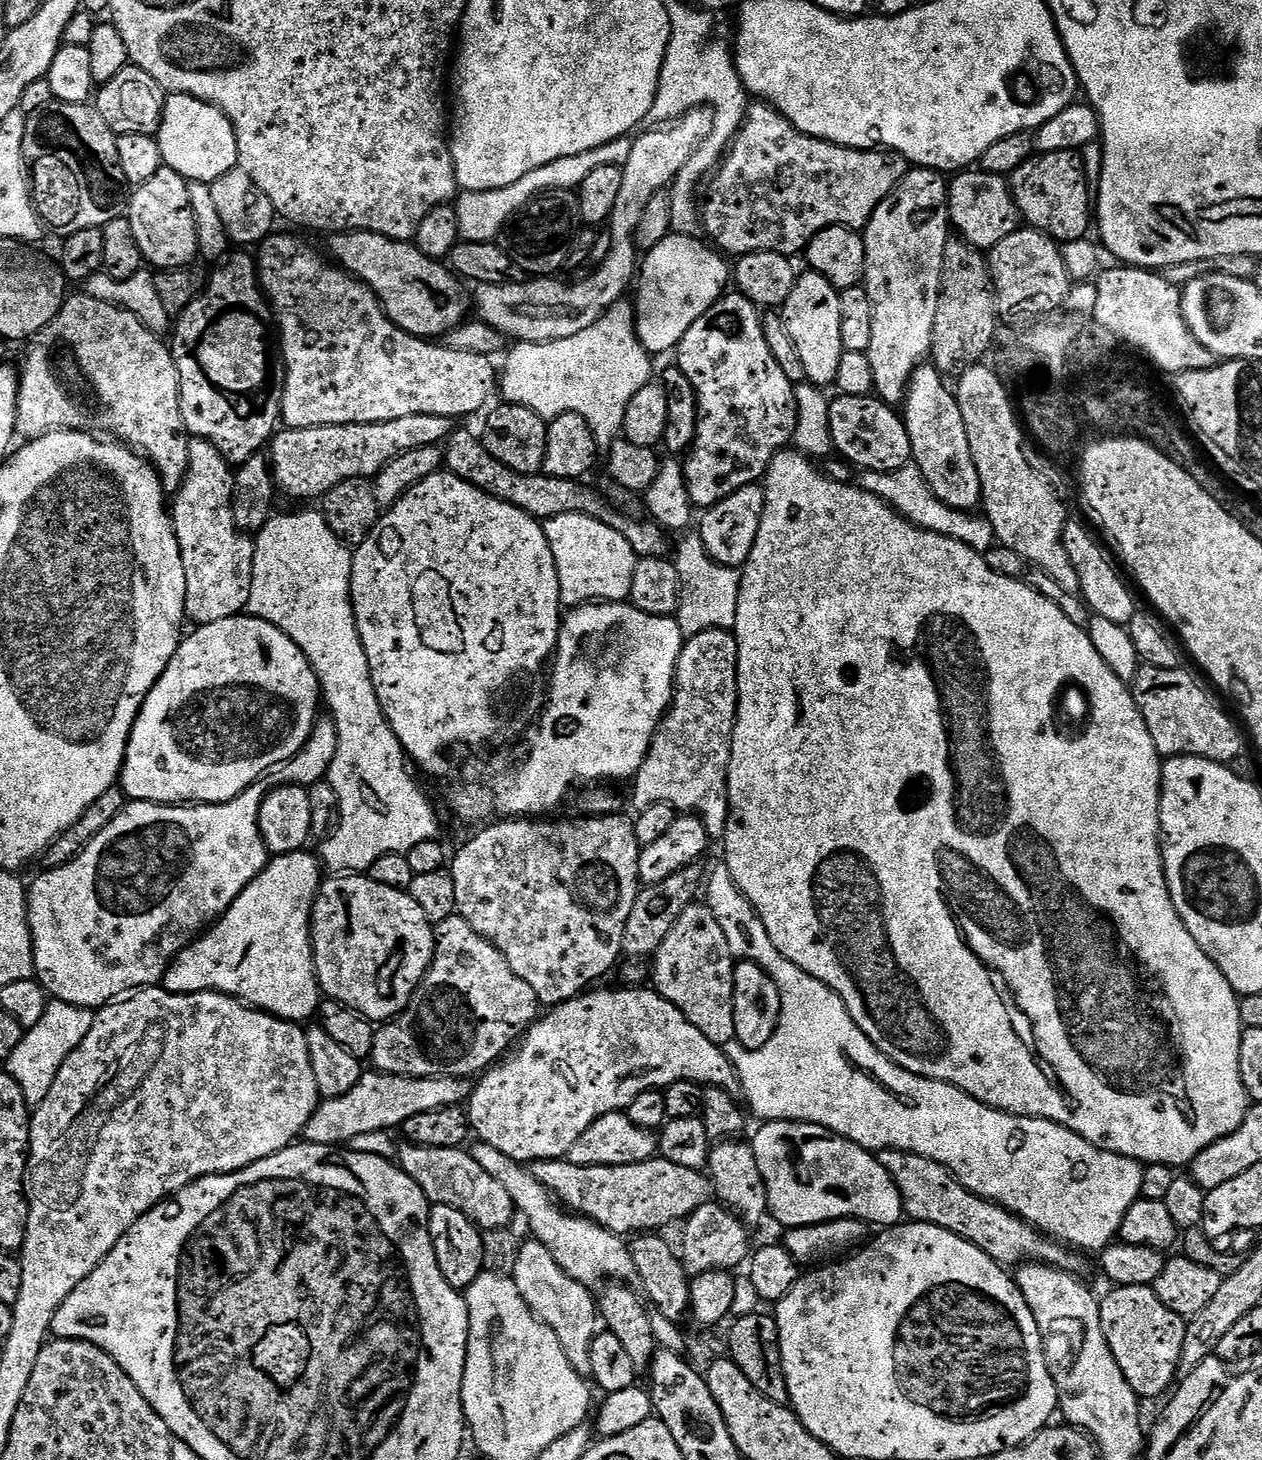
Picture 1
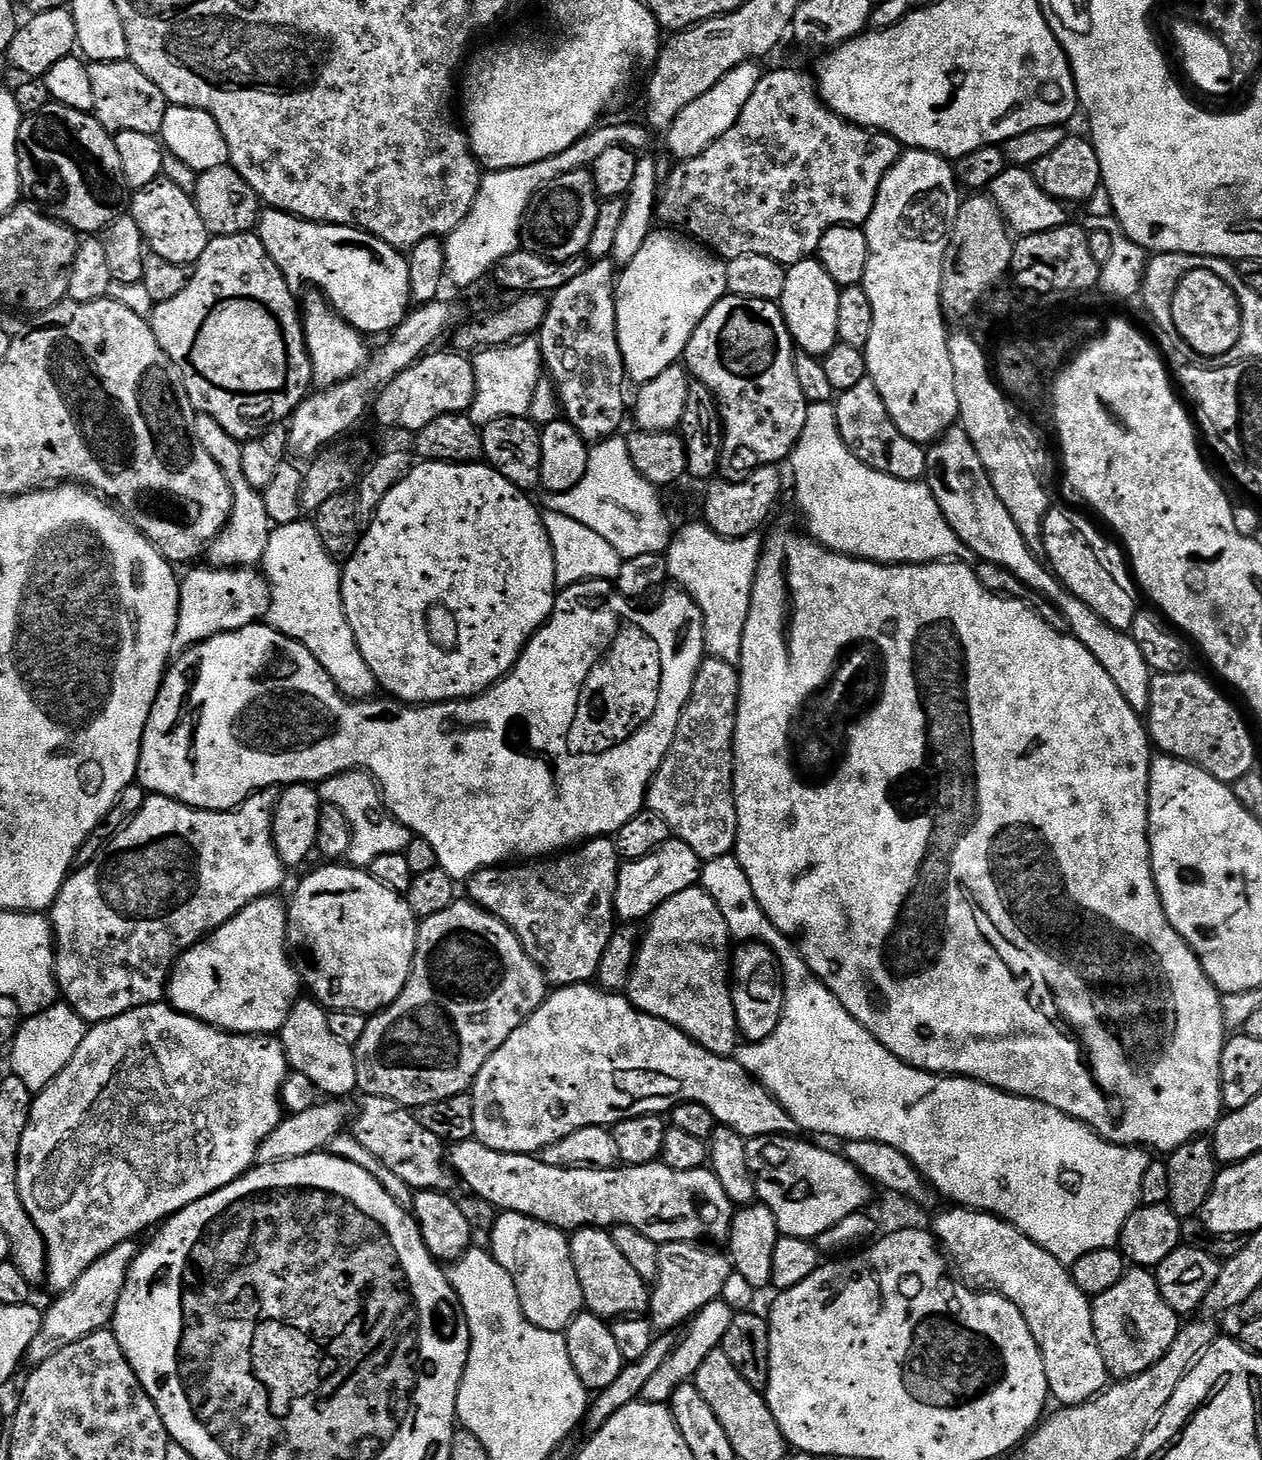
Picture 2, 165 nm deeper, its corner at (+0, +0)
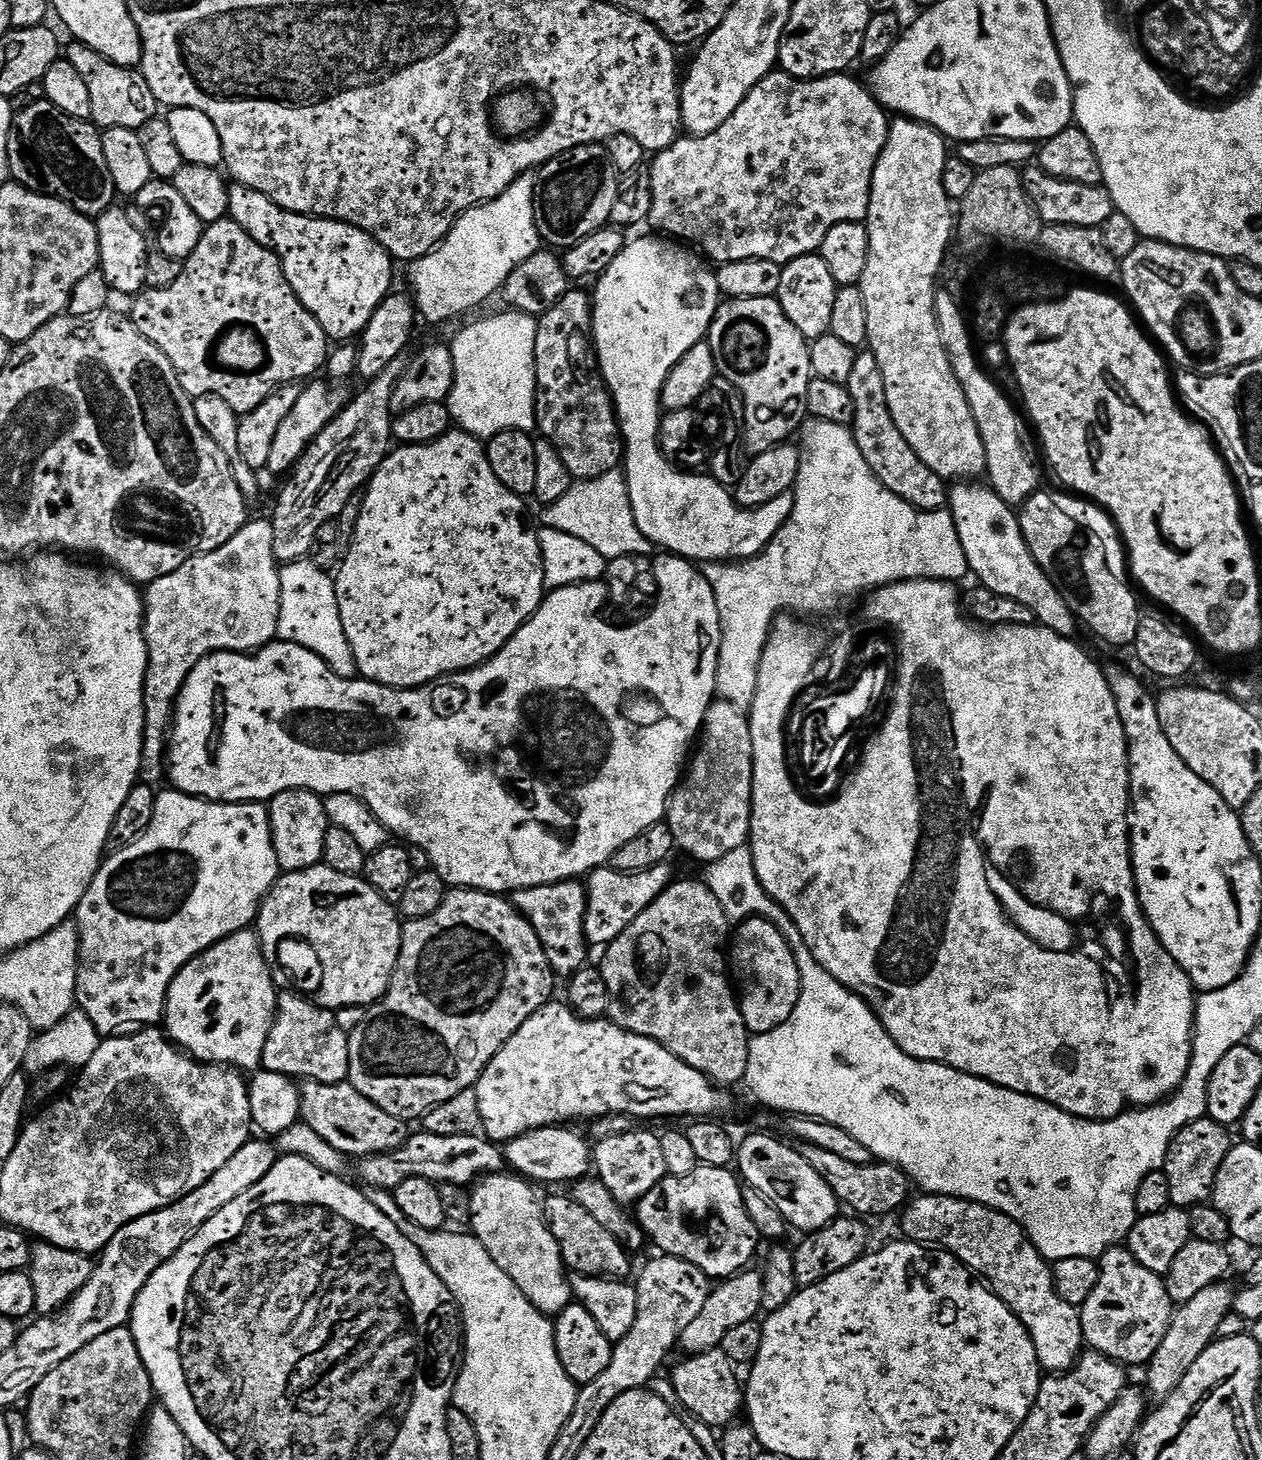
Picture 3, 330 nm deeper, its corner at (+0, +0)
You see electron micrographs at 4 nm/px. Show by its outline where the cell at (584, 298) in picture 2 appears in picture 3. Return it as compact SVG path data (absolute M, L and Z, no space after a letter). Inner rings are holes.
M576 288L569 289L562 301L537 319L535 358L535 416L539 435L558 449L562 462L570 470L573 479L593 480L602 474L615 471L623 461L624 441L620 434L619 420L612 396L605 386L604 378L595 368L592 349L592 299L589 293Z

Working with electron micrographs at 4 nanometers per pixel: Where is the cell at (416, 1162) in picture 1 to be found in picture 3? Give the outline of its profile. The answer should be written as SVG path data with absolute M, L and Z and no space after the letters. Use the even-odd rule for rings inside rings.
M305 1080L299 1085L300 1120L318 1134L318 1138L326 1138L334 1150L338 1150L346 1158L363 1158L392 1152L402 1146L410 1135L409 1125L405 1121L394 1118L394 1114L386 1114L382 1106L374 1106L370 1098L358 1094L350 1083L327 1084Z

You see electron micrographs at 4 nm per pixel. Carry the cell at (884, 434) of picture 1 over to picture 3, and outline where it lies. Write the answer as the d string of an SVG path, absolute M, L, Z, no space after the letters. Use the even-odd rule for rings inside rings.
M870 350L859 353L854 362L852 373L848 379L850 398L854 398L854 418L850 425L858 450L862 450L862 458L866 458L866 466L874 470L878 482L890 490L890 494L898 494L910 506L919 512L938 512L948 503L949 485L902 438L902 430L894 422L890 414L890 406L886 402L886 390L882 370L878 370L878 362Z

